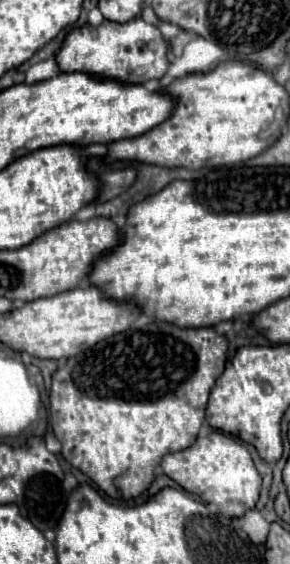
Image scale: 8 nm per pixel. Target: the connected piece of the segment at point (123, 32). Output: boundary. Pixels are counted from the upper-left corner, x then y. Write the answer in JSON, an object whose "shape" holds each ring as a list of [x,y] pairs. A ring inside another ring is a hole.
{"shape":[[[136,17],[128,23],[104,21],[98,27],[78,27],[64,39],[62,49],[56,55],[58,67],[66,73],[70,69],[90,69],[90,73],[106,73],[106,77],[122,77],[122,81],[142,81],[146,89],[159,89],[160,79],[168,71],[170,43],[164,39],[156,25]]]}

